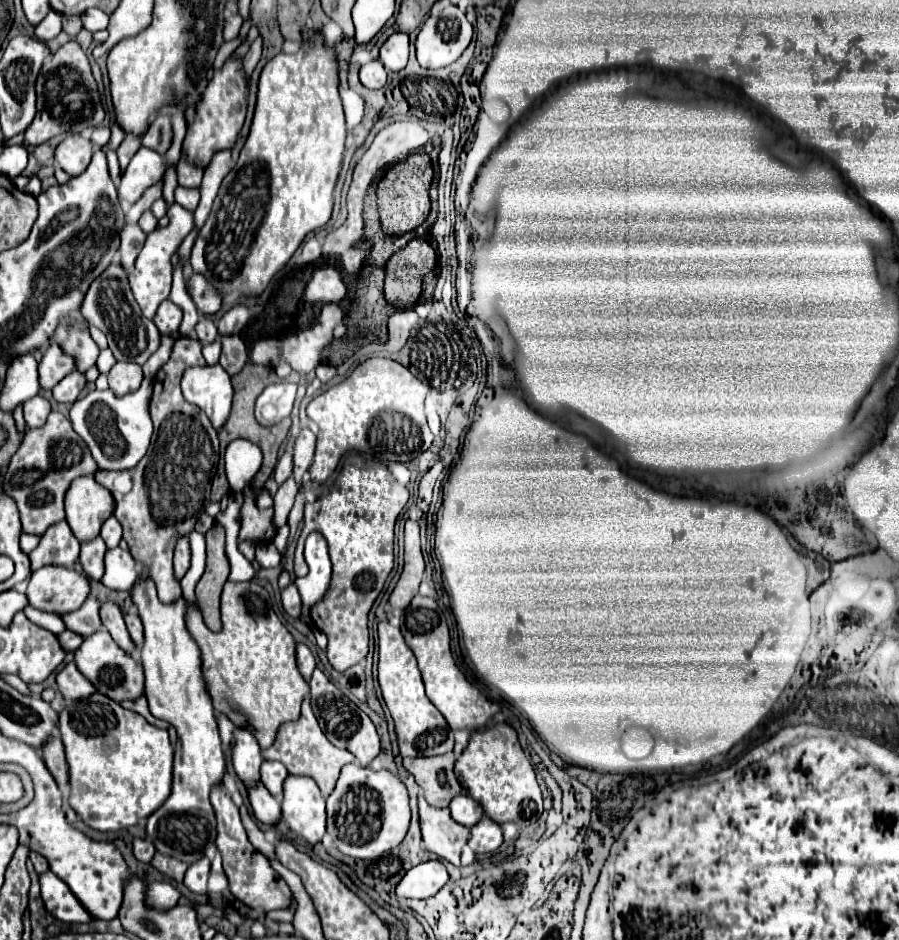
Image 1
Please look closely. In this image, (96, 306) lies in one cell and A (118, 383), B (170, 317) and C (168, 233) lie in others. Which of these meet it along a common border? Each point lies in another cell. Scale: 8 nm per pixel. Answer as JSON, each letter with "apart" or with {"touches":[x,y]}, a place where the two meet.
{"A":{"touches":[130,361]},"B":{"touches":[157,327]},"C":{"touches":[134,300]}}

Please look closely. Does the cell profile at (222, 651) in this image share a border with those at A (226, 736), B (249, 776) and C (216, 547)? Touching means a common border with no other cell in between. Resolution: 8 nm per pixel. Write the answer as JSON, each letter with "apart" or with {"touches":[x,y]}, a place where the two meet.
{"A":{"touches":[227,717]},"B":{"touches":[252,734]},"C":{"touches":[205,622]}}

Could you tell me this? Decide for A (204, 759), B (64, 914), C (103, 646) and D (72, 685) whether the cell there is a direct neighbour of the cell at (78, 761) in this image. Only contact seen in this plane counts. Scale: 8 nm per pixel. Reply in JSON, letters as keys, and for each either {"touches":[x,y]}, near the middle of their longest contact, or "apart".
{"A":{"touches":[166,799]},"B":"apart","C":{"touches":[107,696]},"D":{"touches":[80,697]}}

